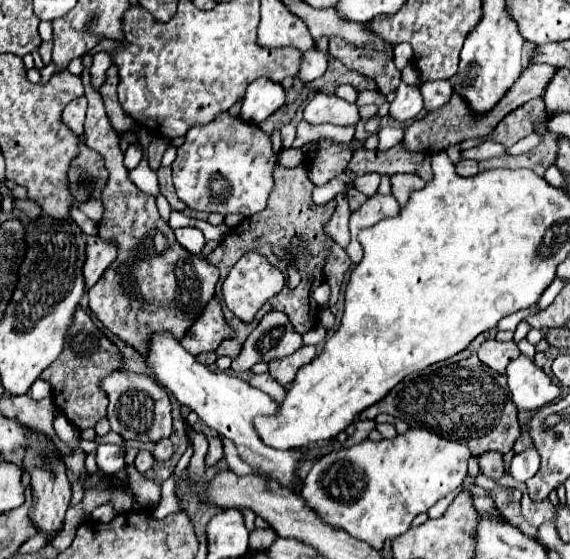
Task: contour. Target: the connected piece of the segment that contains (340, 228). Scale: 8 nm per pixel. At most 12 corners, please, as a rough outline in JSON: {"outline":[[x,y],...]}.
{"outline":[[345,193],[337,195],[337,209],[327,225],[343,249],[351,241],[349,205]]}

